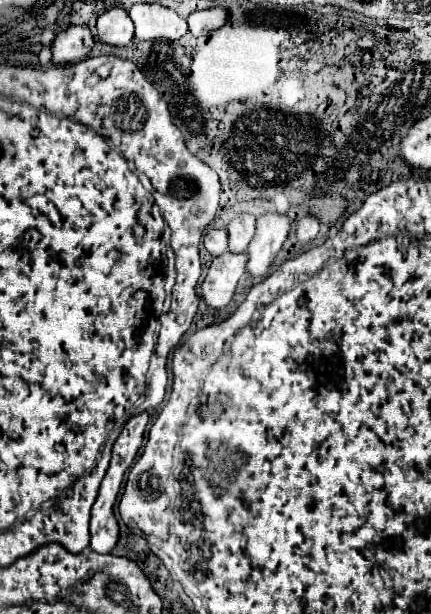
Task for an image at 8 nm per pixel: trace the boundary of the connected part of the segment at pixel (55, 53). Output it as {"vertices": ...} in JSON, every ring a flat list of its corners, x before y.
{"vertices":[[68,26,52,42,52,64,72,64,84,60,94,48,94,36,88,26]]}

